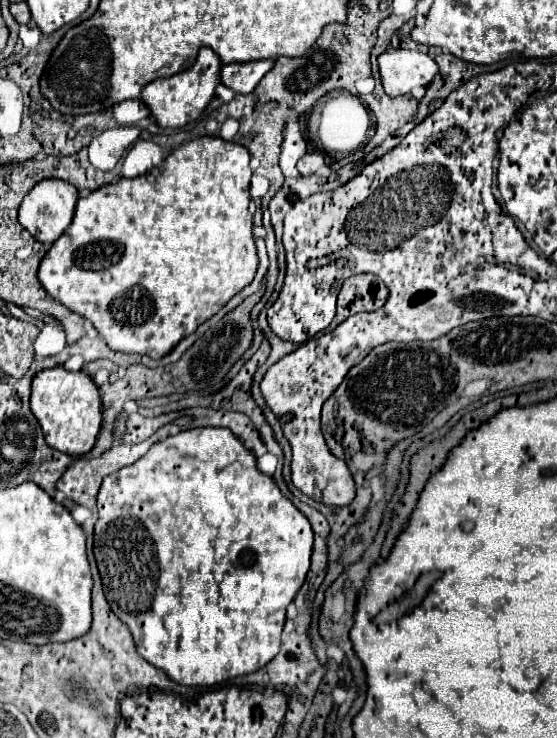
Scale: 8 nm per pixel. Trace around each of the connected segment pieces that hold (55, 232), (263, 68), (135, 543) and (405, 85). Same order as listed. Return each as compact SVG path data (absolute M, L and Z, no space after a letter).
M42 179L22 199L20 211L18 211L18 221L24 229L28 229L32 233L32 237L36 241L50 247L50 243L54 243L66 231L66 227L70 225L70 221L74 217L76 201L78 201L78 191L72 183L62 181L62 179Z
M262 59L260 63L236 63L236 65L222 65L220 71L220 81L222 85L230 87L234 93L252 93L260 79L272 69L274 61L272 59Z
M196 427L154 443L152 449L148 449L148 453L142 455L136 463L108 475L102 481L96 501L98 521L94 525L94 557L102 579L104 595L110 603L112 613L124 625L128 625L134 637L134 645L138 649L136 653L140 657L144 657L156 669L162 669L174 683L186 687L214 687L226 683L234 677L250 675L262 669L276 657L276 653L280 651L280 633L286 621L286 607L296 597L310 567L314 533L308 519L294 507L290 499L280 493L278 485L256 469L256 457L240 443L240 439L234 437L230 429Z
M388 49L378 57L382 87L388 95L398 97L410 93L418 85L428 85L438 71L432 57L420 51Z

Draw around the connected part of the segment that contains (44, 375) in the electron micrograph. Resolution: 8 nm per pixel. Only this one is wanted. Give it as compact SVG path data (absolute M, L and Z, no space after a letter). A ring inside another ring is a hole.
M54 367L40 371L32 381L30 409L44 431L44 439L52 449L58 449L70 457L82 457L94 447L100 433L100 407L100 391L82 371Z

